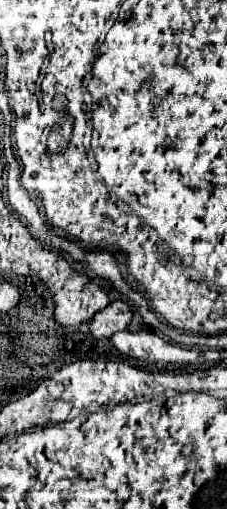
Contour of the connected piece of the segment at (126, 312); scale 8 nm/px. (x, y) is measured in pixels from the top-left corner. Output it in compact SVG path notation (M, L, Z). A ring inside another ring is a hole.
M113 301L93 317L89 329L95 339L109 339L109 335L127 329L131 319L133 319L131 305L125 301Z

